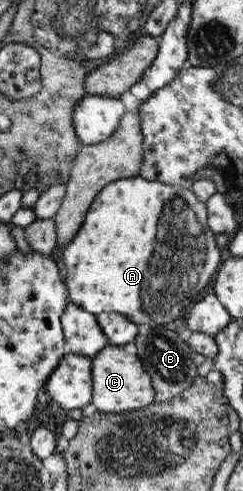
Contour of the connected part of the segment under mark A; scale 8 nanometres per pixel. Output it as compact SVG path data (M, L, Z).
M139 175L108 184L95 199L92 211L88 211L88 223L80 229L80 235L58 254L65 267L70 303L94 315L103 312L124 315L136 325L157 327L180 320L182 311L196 303L196 295L208 287L222 261L216 234L208 231L206 207L190 188L146 180Z

